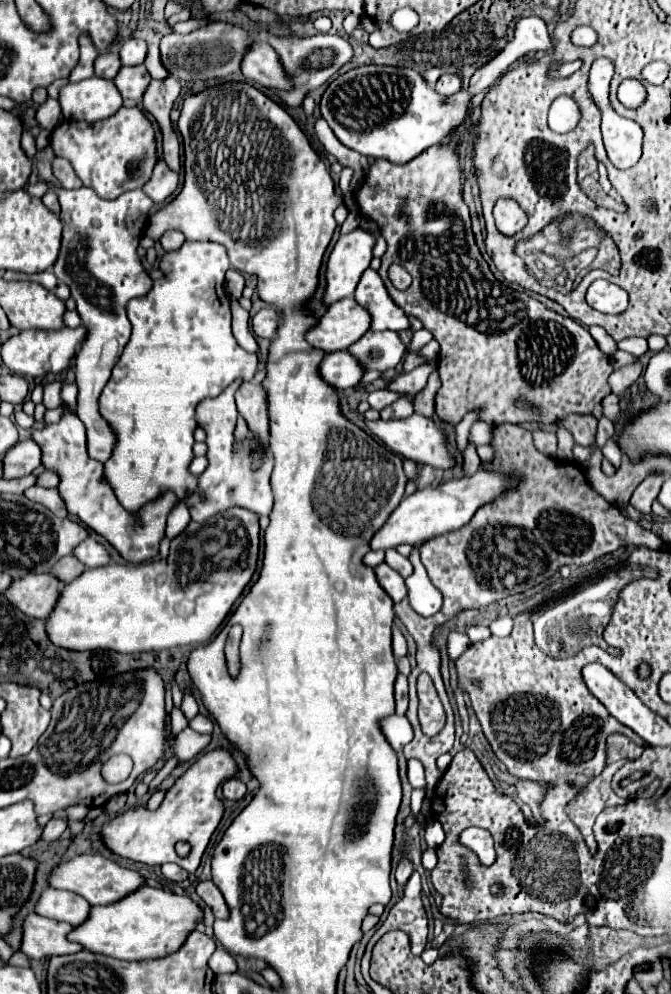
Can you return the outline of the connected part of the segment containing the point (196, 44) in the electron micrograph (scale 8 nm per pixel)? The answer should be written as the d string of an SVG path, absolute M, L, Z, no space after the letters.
M212 22L204 28L198 28L190 34L166 34L160 44L160 54L164 66L170 70L170 74L178 76L180 80L224 80L230 74L240 70L240 62L252 42L260 34L252 34L240 26L230 26L226 22Z

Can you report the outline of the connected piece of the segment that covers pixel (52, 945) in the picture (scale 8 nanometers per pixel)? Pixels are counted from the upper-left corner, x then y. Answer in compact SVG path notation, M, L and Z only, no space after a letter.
M30 914L24 922L24 940L22 952L32 960L42 960L50 956L74 954L82 950L78 944L68 940L68 932L72 930L70 924L50 920L38 914Z

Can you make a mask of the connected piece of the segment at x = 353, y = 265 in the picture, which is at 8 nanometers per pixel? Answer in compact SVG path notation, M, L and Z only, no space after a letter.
M354 228L350 234L338 238L326 270L326 304L334 304L354 294L360 276L370 266L374 244L376 238L362 228Z

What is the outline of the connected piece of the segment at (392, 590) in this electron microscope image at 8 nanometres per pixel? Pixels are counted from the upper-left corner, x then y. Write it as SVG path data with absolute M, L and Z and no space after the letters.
M386 562L378 564L378 566L374 568L374 574L376 574L380 586L386 590L386 594L388 594L394 602L400 602L402 598L406 598L404 578L402 578L396 570L392 570Z

